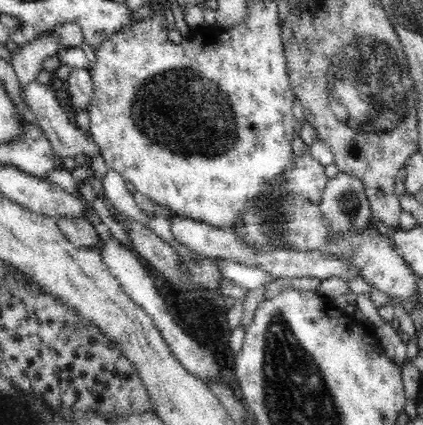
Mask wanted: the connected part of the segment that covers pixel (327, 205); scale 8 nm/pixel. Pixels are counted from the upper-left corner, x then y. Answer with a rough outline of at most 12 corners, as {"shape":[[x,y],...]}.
{"shape":[[339,173],[320,202],[338,230],[371,223],[366,184]]}

